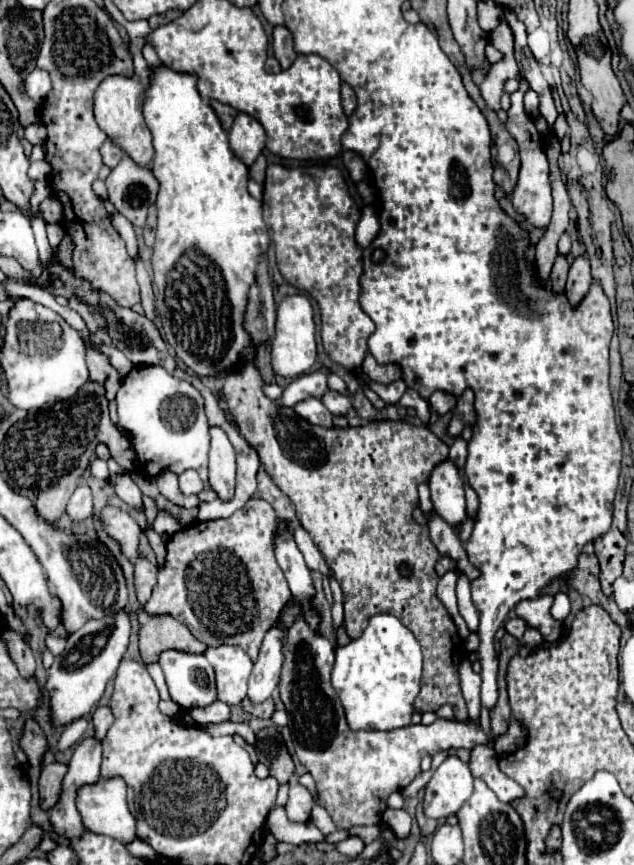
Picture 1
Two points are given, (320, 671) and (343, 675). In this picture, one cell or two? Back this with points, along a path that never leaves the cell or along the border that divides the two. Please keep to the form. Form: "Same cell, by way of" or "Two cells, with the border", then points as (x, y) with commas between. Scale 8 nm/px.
Two cells, with the border (335, 647), (335, 664), (331, 681), (340, 697), (340, 702), (344, 707), (350, 728), (354, 730), (388, 731), (404, 727)

